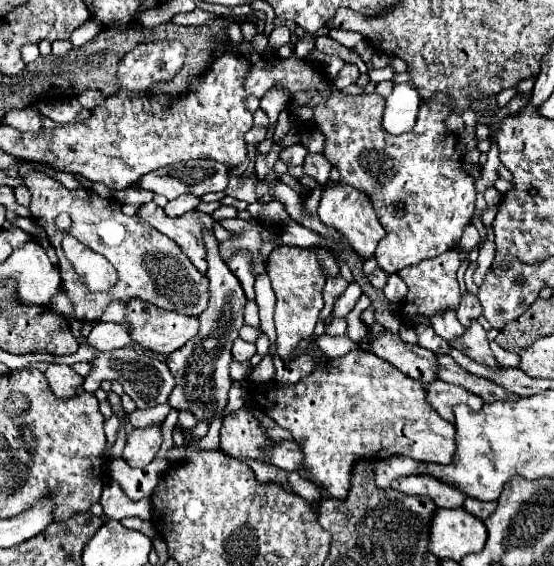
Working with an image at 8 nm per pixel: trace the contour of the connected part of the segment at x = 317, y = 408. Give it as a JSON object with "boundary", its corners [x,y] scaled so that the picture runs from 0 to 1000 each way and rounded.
{"boundary":[[[560,610],[556,613],[560,620],[570,620],[578,627],[578,645],[563,655],[563,663],[542,670],[534,680],[523,680],[523,684],[509,684],[500,677],[498,668],[473,677],[453,677],[449,686],[455,693],[455,710],[466,723],[473,723],[480,733],[487,733],[505,754],[520,758],[531,772],[531,779],[542,786],[545,800],[549,800],[549,822],[552,822],[552,832],[560,839],[563,850],[570,850],[570,860],[581,875],[581,882],[625,882],[628,878],[628,867],[632,867],[632,846],[635,846],[635,818],[650,814],[650,811],[661,811],[661,814],[686,814],[686,811],[697,811],[704,804],[733,804],[733,807],[744,807],[751,814],[769,814],[769,818],[794,818],[794,822],[812,822],[819,818],[819,800],[823,800],[823,754],[816,747],[805,747],[773,712],[769,705],[769,687],[765,680],[755,673],[755,670],[744,670],[736,666],[733,659],[718,655],[711,645],[704,645],[700,638],[679,631],[675,624],[664,624],[657,617],[639,617],[632,624],[625,624],[621,631],[610,631],[610,634],[592,634],[585,631],[570,610]]]}

